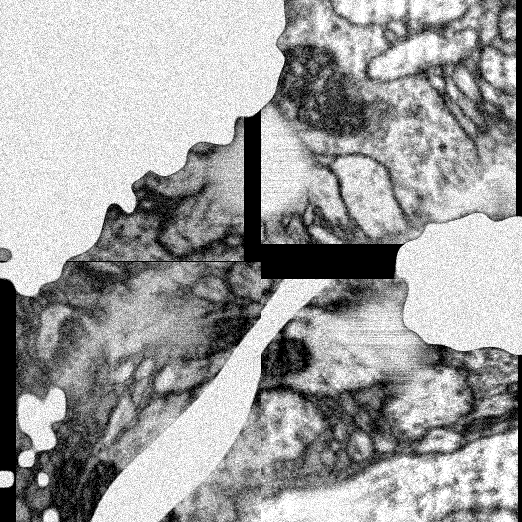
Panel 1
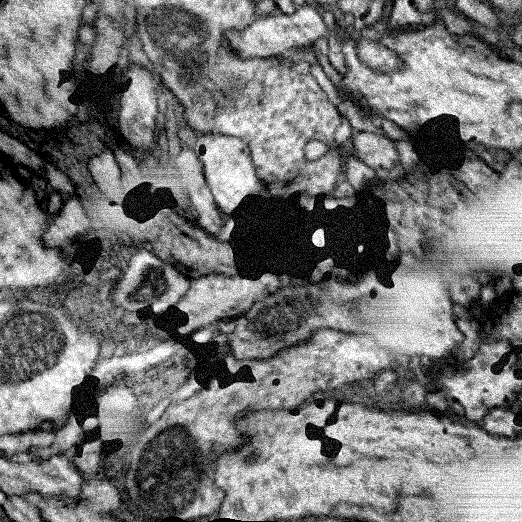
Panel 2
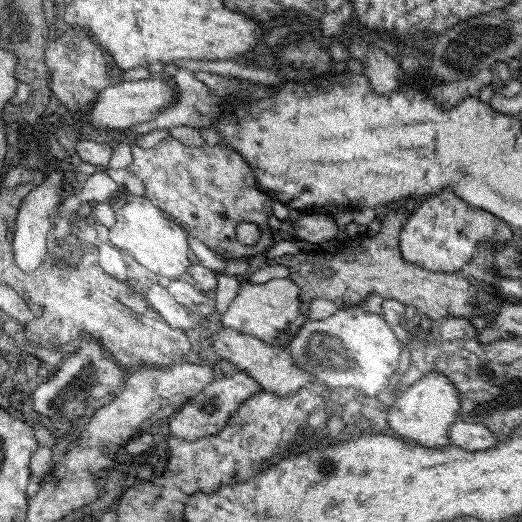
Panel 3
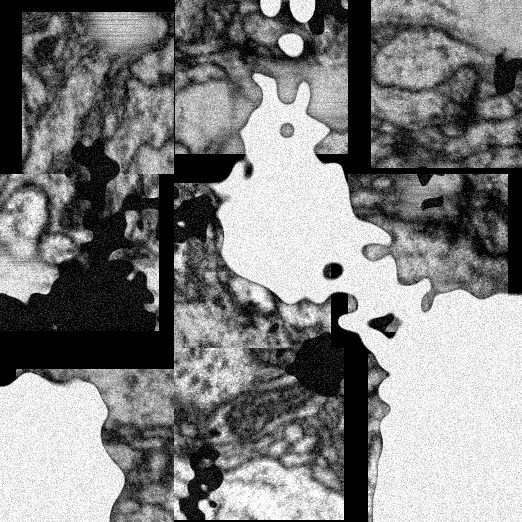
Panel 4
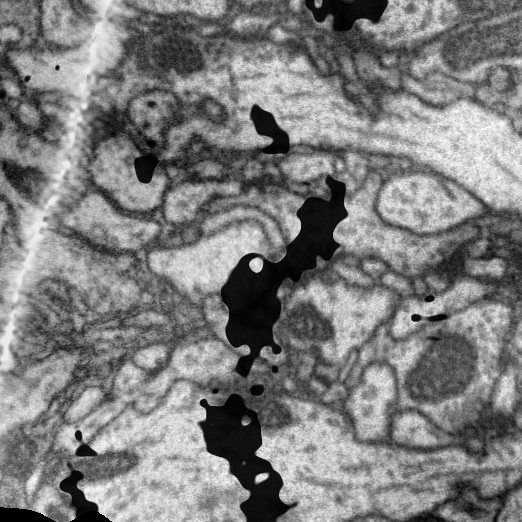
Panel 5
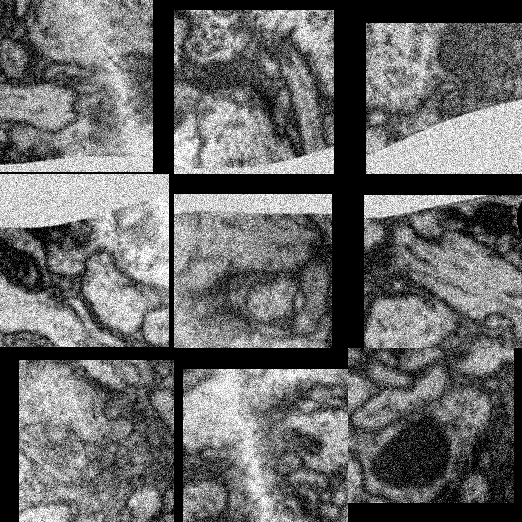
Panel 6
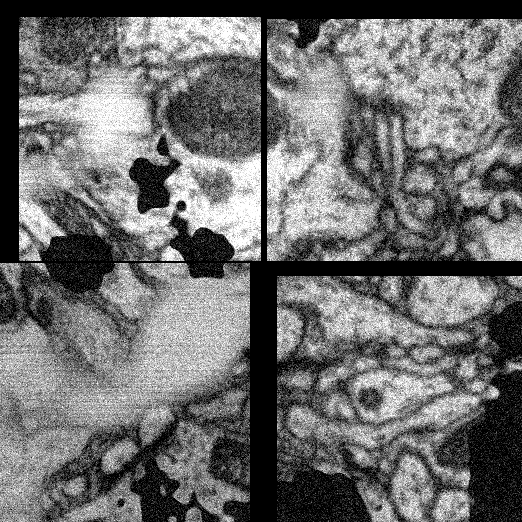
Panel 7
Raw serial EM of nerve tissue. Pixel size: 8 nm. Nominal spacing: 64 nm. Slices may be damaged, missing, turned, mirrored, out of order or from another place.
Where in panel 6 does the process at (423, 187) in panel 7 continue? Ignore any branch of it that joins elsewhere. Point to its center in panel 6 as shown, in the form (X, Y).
(371, 142)

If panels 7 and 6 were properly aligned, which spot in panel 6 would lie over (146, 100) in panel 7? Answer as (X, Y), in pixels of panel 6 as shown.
(58, 95)

